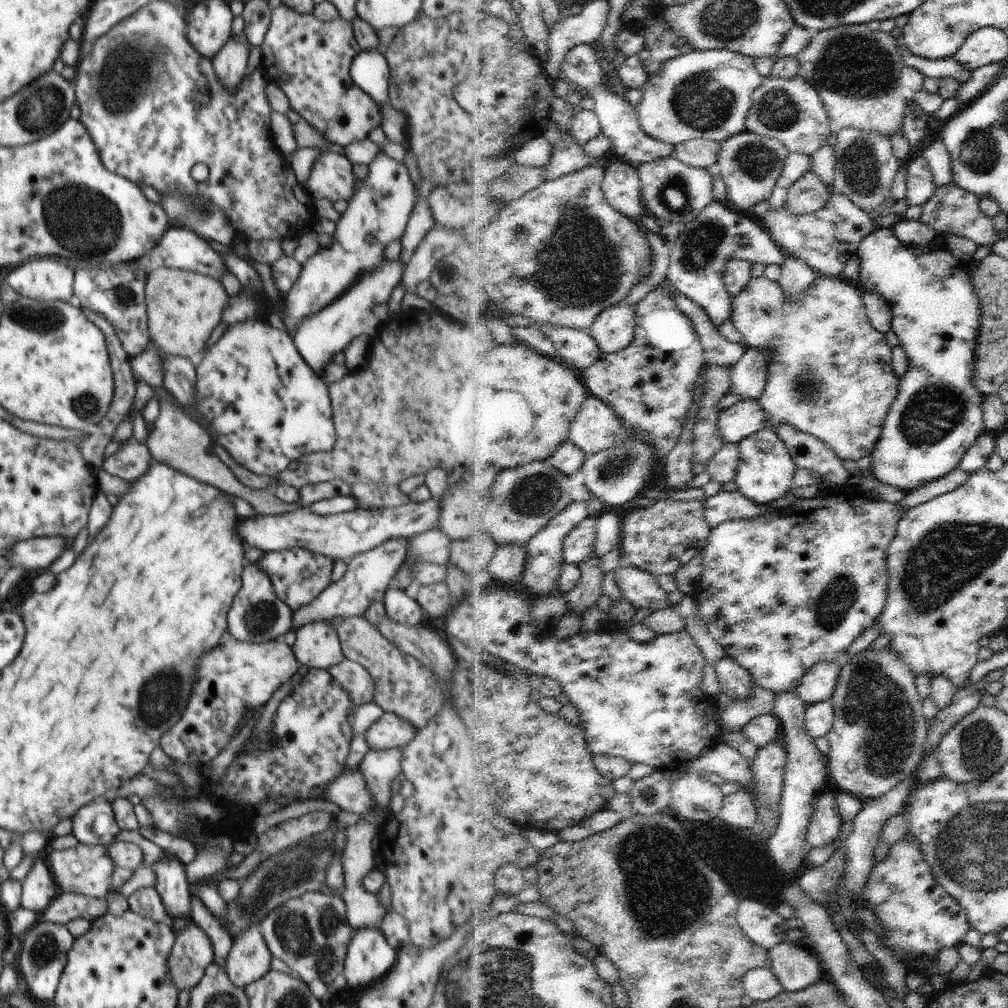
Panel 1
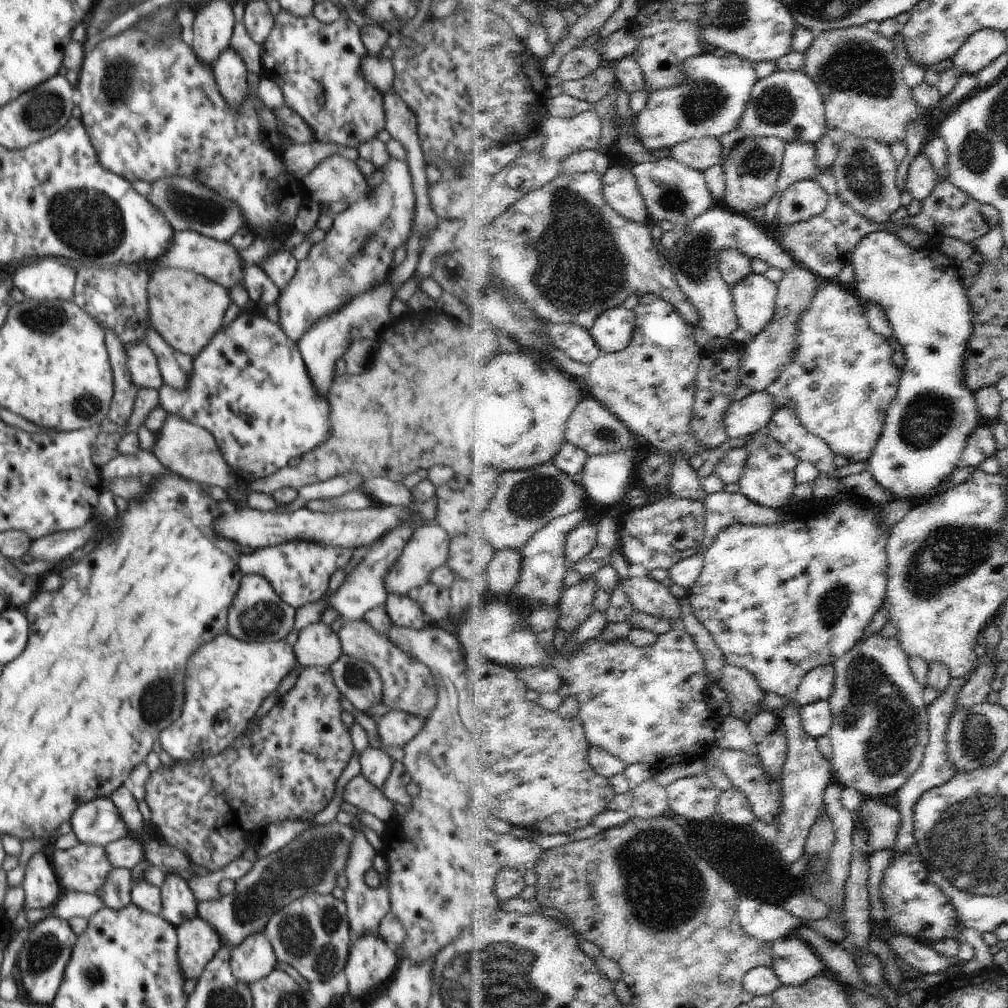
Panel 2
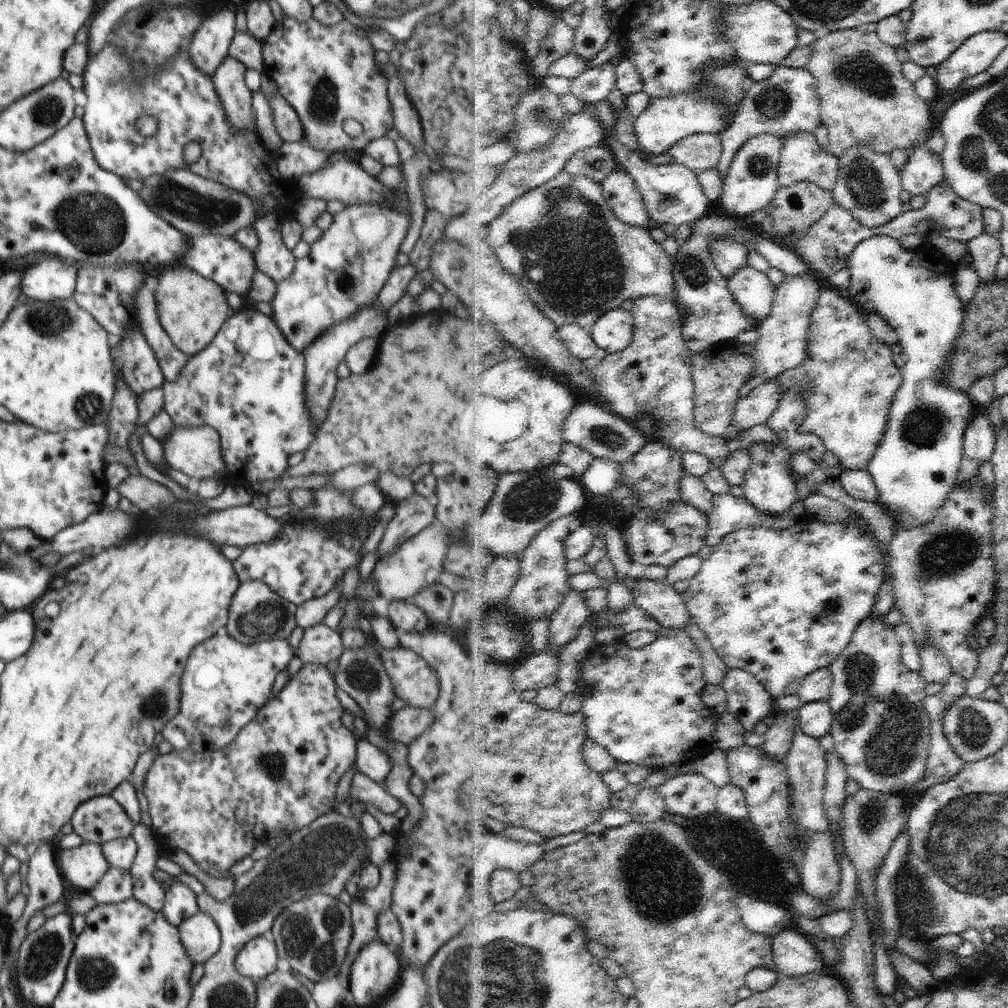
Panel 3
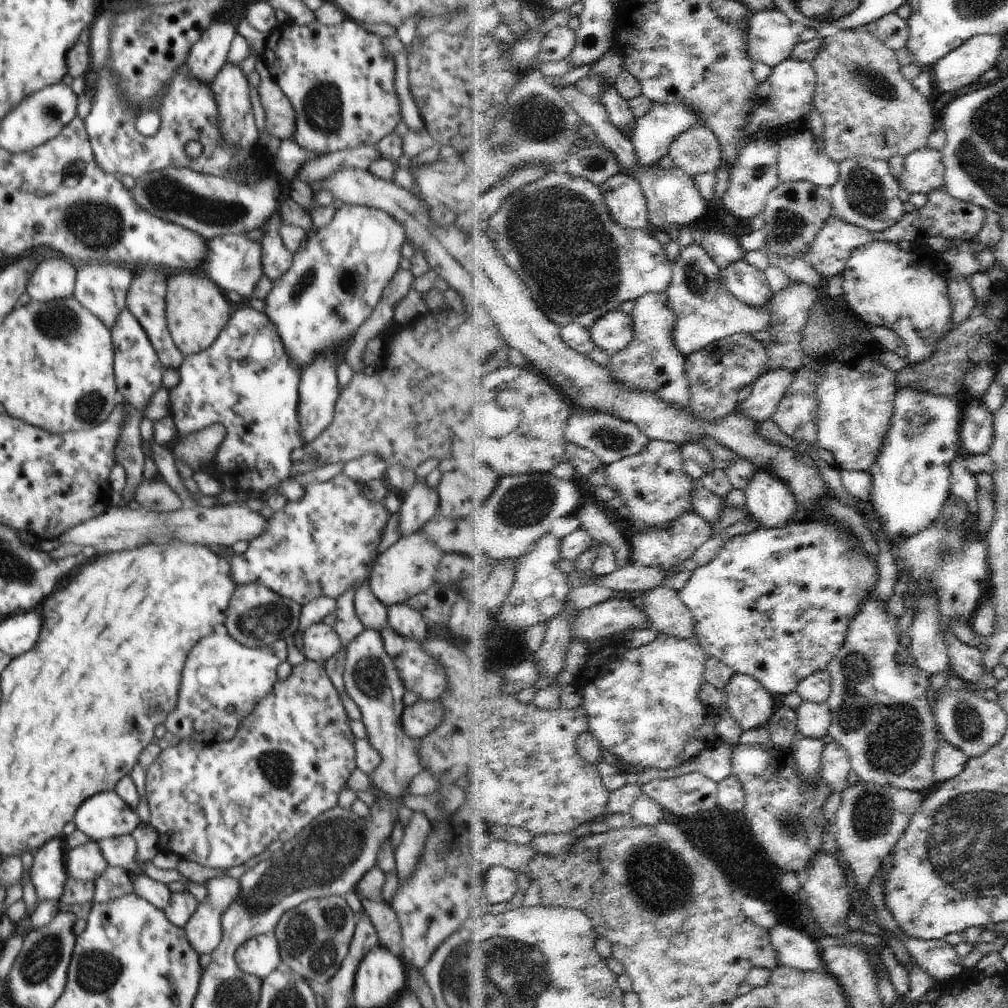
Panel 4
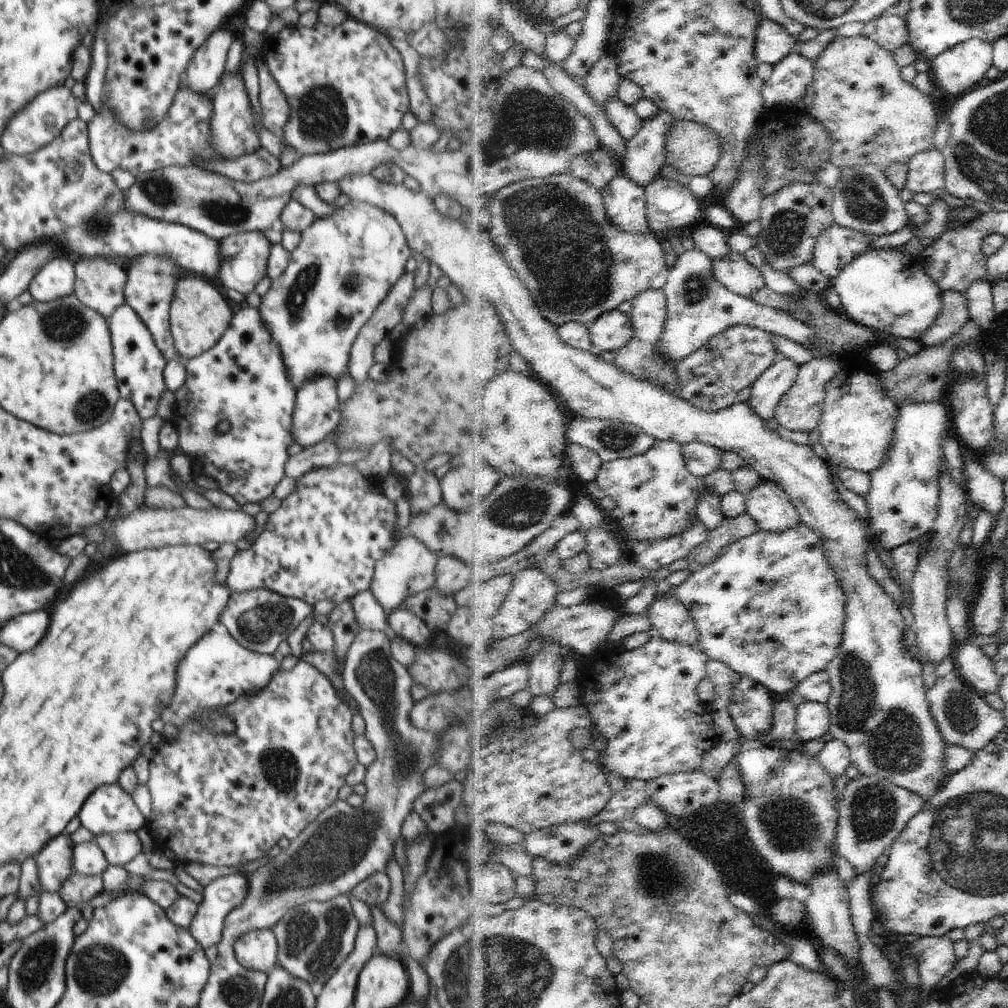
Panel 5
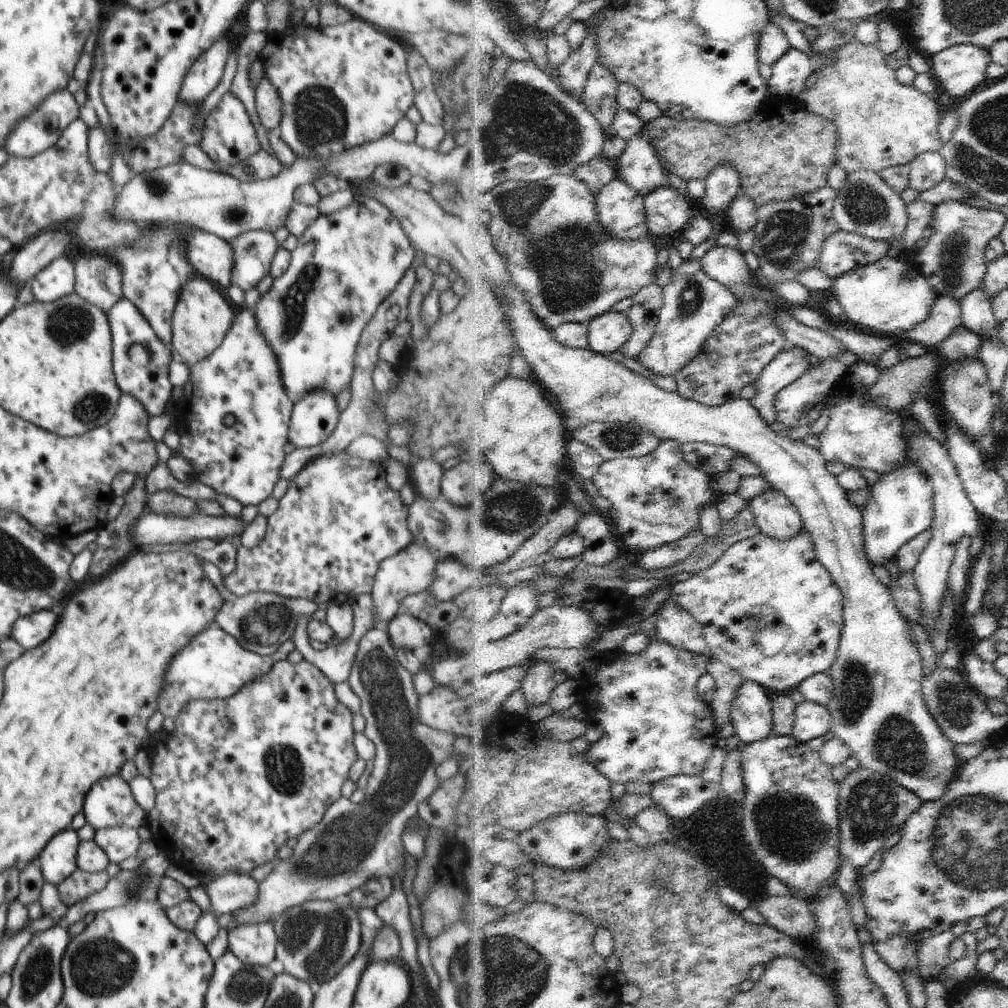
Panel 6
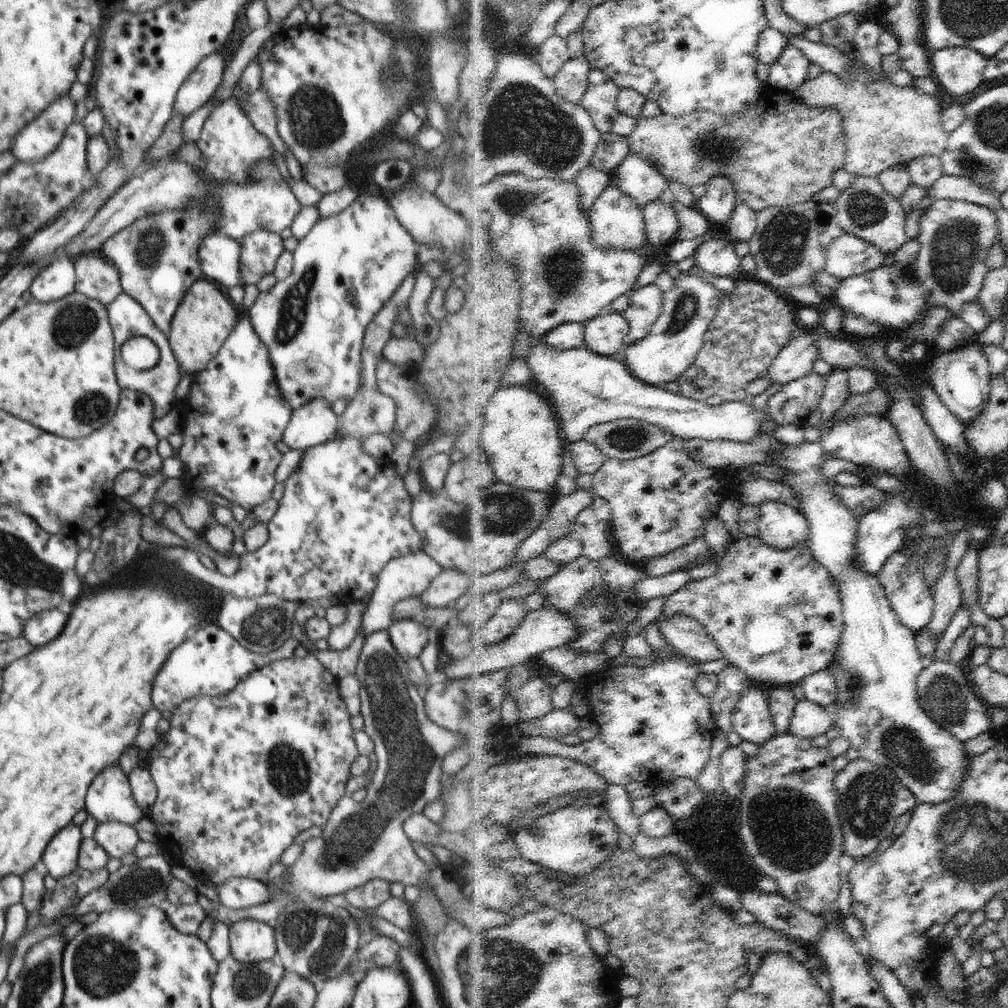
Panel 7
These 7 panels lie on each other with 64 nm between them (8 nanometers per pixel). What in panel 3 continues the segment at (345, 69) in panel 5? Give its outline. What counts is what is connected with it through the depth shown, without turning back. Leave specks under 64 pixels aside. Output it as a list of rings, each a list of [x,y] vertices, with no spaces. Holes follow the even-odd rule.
[[[285,15],[263,41],[261,52],[263,55],[262,74],[276,83],[279,94],[298,114],[307,144],[316,149],[362,150],[372,140],[384,137],[392,129],[393,119],[387,96],[388,80],[381,72],[385,58],[372,49],[367,32],[363,28],[358,28],[345,19],[336,25],[322,25],[315,19],[298,22]],[[346,120],[356,120],[362,125],[362,132],[358,137],[352,138],[344,132],[342,126]]]

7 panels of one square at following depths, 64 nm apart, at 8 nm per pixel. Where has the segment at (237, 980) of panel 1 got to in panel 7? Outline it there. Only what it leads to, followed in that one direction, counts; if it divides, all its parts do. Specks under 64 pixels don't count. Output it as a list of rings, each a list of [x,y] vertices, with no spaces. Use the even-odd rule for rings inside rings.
[[[241,919],[229,926],[231,955],[241,963],[260,963],[271,960],[277,953],[272,923],[256,919]]]

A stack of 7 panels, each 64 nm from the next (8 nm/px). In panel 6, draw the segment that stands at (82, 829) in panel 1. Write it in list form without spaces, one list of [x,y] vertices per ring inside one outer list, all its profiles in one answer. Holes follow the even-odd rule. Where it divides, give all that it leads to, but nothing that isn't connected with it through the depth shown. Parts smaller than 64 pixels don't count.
[[[120,774],[94,782],[86,793],[83,812],[86,822],[95,830],[116,826],[138,829],[147,820],[147,813],[136,802],[129,783]]]

